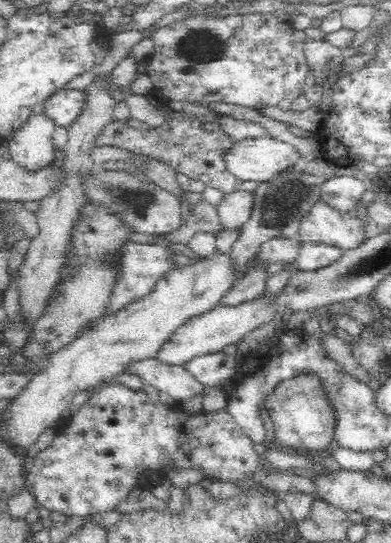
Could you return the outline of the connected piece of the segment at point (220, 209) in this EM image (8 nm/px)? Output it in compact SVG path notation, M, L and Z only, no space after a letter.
M233 191L225 194L221 203L216 207L219 218L226 230L239 230L251 218L255 204L254 191Z

